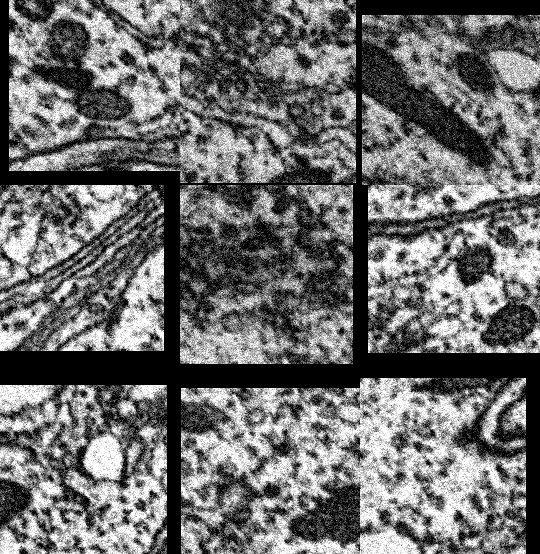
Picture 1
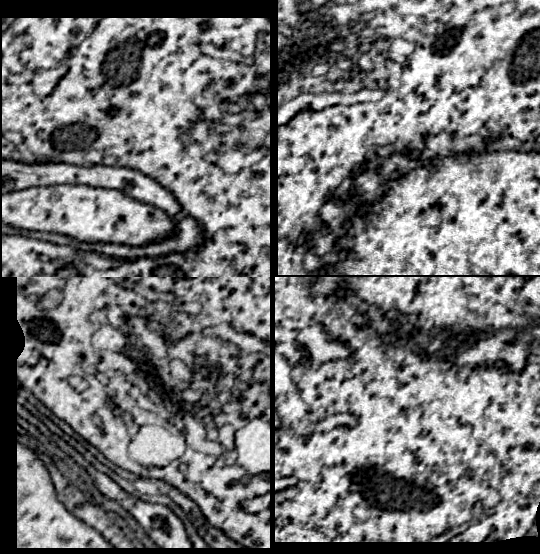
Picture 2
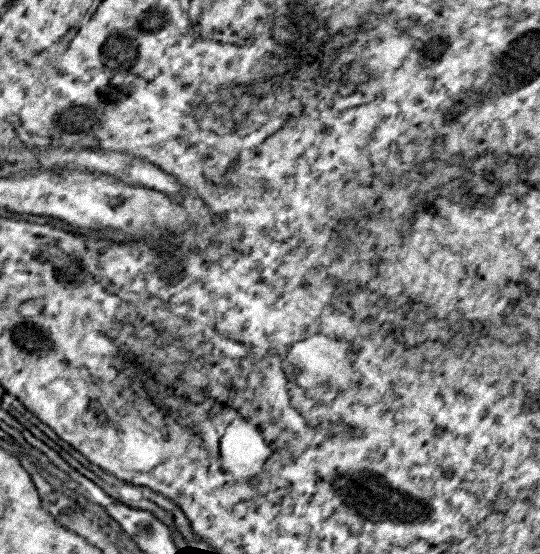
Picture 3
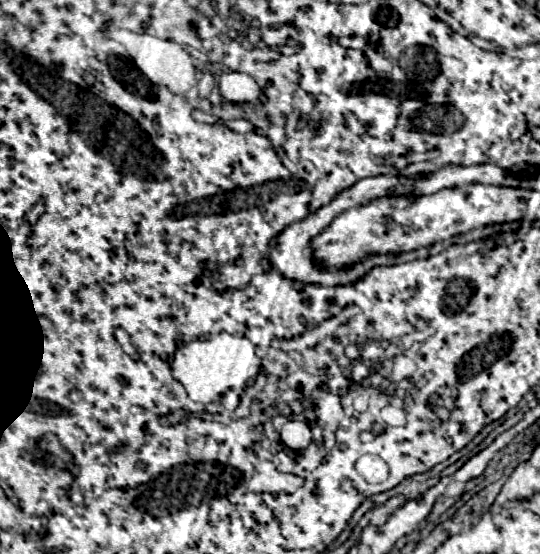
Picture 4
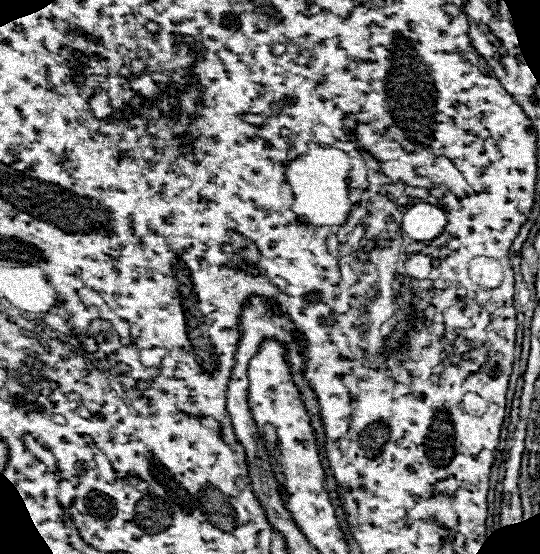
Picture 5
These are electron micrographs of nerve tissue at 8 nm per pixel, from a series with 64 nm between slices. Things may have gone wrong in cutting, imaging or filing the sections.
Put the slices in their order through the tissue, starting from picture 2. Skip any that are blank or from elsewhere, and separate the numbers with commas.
2, 3, 1, 5, 4

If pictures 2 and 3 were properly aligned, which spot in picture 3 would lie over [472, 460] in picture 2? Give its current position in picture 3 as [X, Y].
[467, 473]

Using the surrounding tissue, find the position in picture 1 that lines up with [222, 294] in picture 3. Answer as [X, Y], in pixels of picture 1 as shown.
[482, 487]

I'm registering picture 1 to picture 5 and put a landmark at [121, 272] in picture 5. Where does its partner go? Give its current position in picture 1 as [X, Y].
[189, 148]

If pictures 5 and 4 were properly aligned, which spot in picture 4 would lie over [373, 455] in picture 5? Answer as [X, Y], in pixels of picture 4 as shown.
[476, 280]

